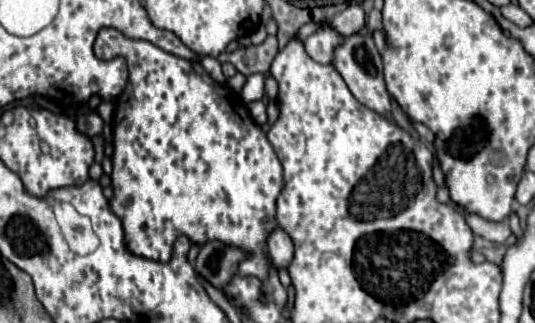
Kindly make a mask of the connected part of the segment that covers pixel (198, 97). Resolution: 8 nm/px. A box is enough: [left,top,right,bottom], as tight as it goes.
[94,29,282,287]

